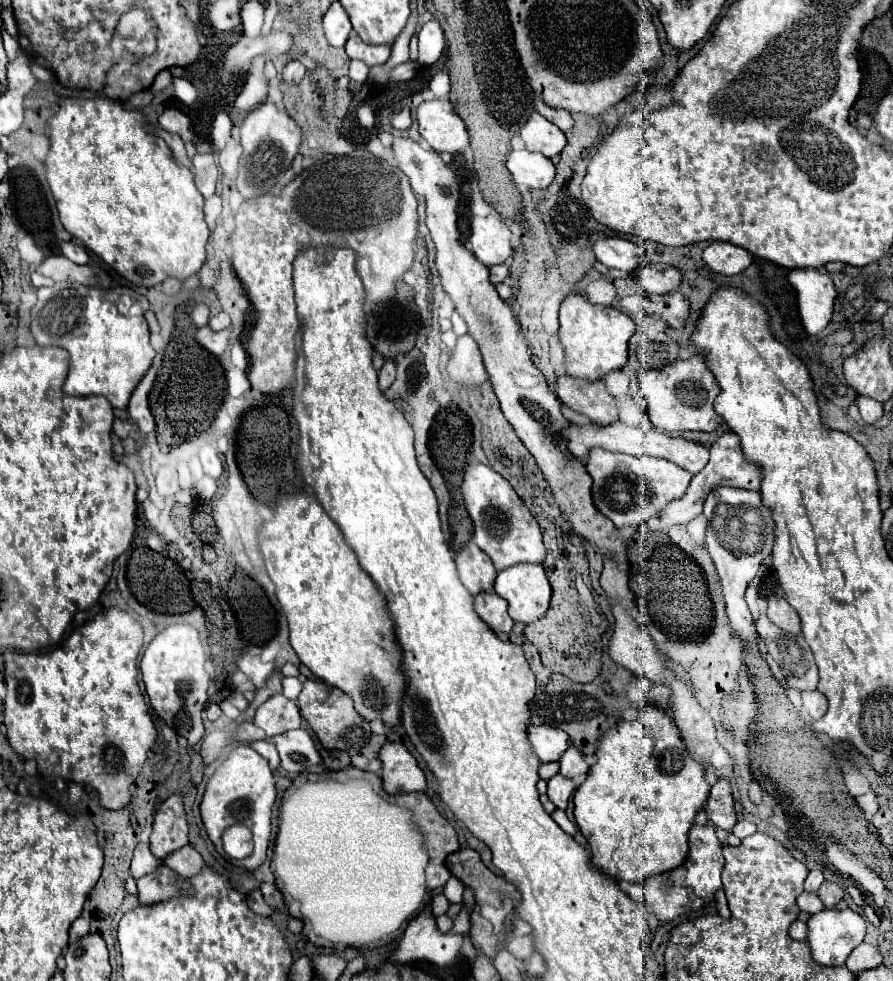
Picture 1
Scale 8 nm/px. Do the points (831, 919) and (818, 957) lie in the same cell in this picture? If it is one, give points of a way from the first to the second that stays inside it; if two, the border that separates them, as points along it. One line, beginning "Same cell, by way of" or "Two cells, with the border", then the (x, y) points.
Same cell, by way of (818, 956)

